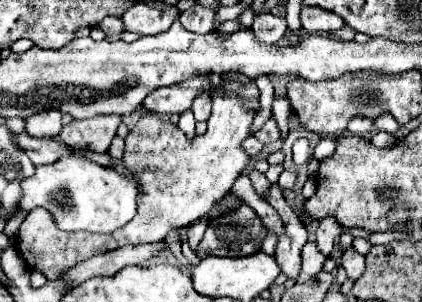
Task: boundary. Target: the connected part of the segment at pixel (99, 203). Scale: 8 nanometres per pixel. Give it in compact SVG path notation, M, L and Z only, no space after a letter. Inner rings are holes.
M63 158L55 164L37 166L35 176L29 176L21 184L23 198L19 210L31 212L41 206L53 214L59 230L85 230L111 234L125 226L137 212L139 184L135 178L117 172L115 168L99 166L87 158Z

